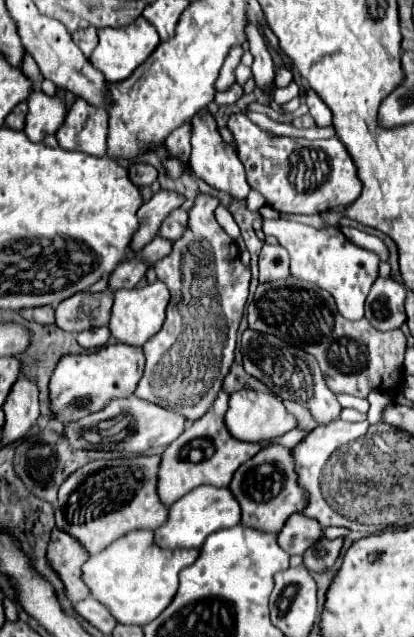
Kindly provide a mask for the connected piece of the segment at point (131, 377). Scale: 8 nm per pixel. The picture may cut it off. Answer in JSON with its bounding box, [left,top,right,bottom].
[48,343,144,425]

